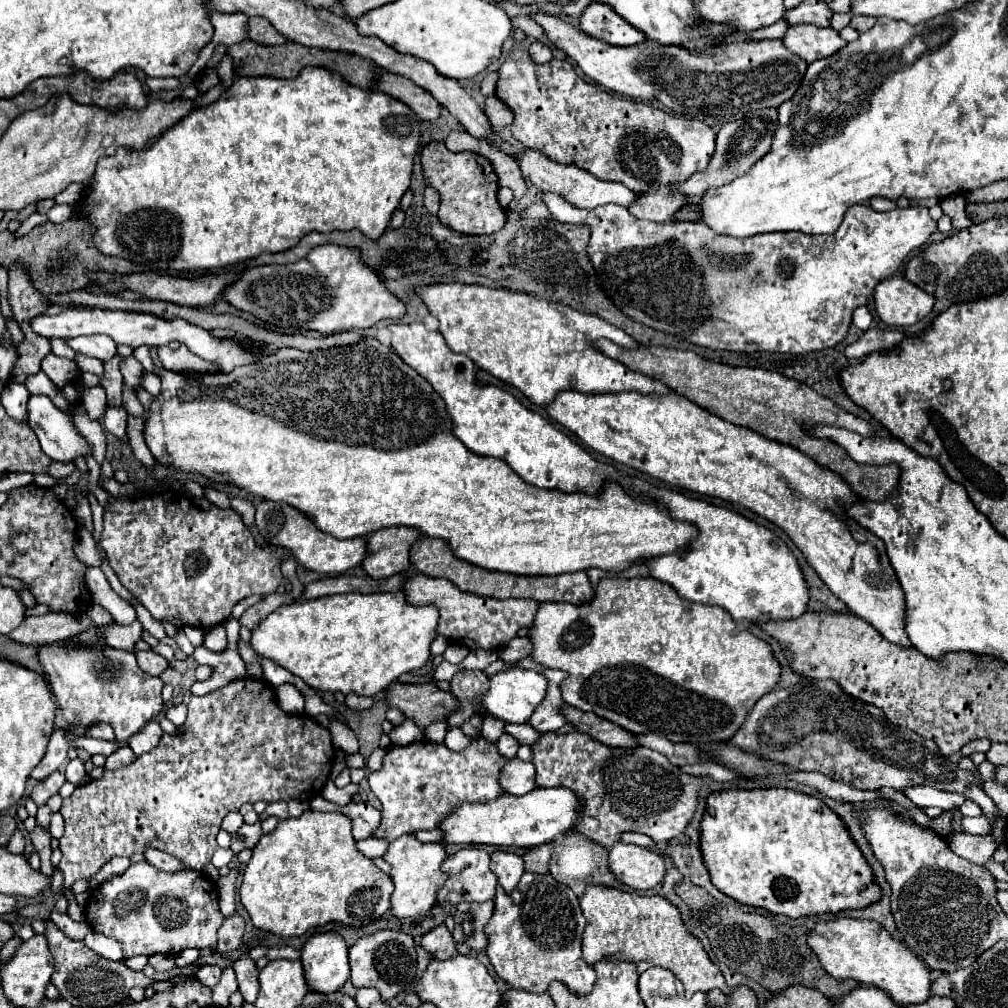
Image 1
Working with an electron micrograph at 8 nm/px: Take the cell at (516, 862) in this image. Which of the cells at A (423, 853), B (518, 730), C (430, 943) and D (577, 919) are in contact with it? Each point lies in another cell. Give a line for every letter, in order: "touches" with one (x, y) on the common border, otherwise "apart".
A: apart
B: apart
C: apart
D: touches (513, 888)

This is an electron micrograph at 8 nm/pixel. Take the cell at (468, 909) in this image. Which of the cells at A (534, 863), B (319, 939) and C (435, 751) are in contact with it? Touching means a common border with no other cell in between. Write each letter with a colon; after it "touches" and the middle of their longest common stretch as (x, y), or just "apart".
A: apart
B: apart
C: apart

